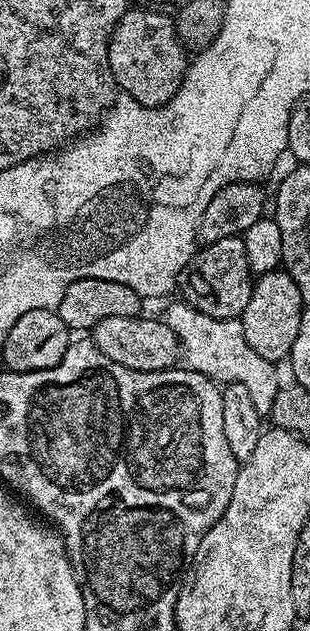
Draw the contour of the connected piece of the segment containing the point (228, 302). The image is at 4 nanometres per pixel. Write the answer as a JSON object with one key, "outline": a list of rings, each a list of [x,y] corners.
{"outline":[[[238,235],[200,246],[181,276],[182,298],[193,309],[214,319],[238,319],[243,314],[253,286],[253,272],[245,257],[245,245]]]}

